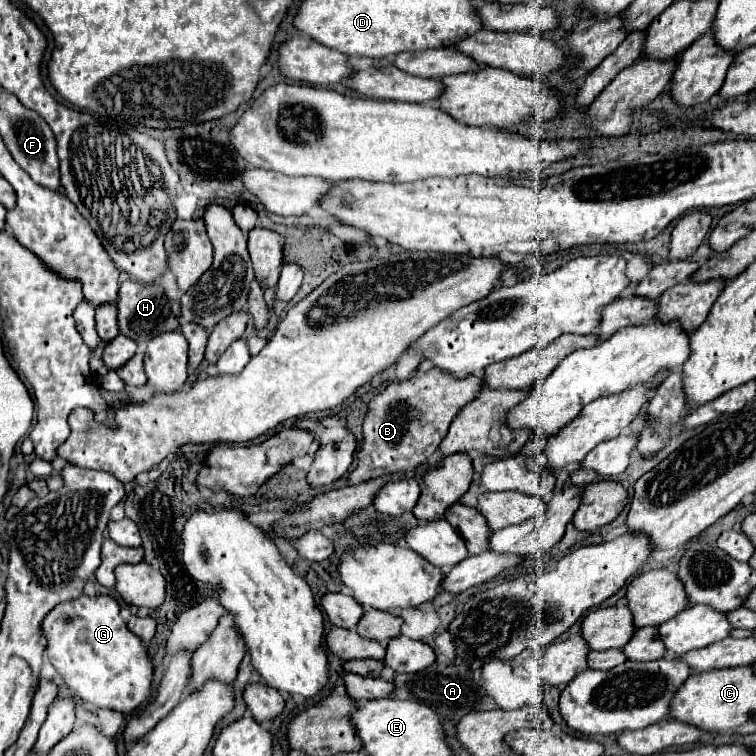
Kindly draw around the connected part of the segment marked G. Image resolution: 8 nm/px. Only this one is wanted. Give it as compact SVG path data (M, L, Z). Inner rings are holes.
M81 596L75 602L55 606L43 620L47 634L47 656L65 684L97 708L129 714L151 698L153 660L147 646L127 628L119 614L119 602L111 596Z

